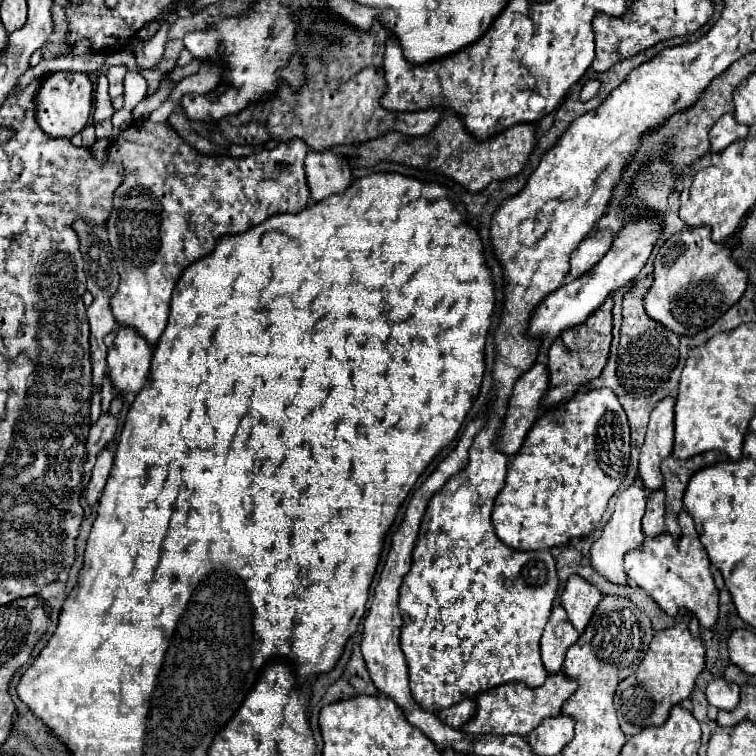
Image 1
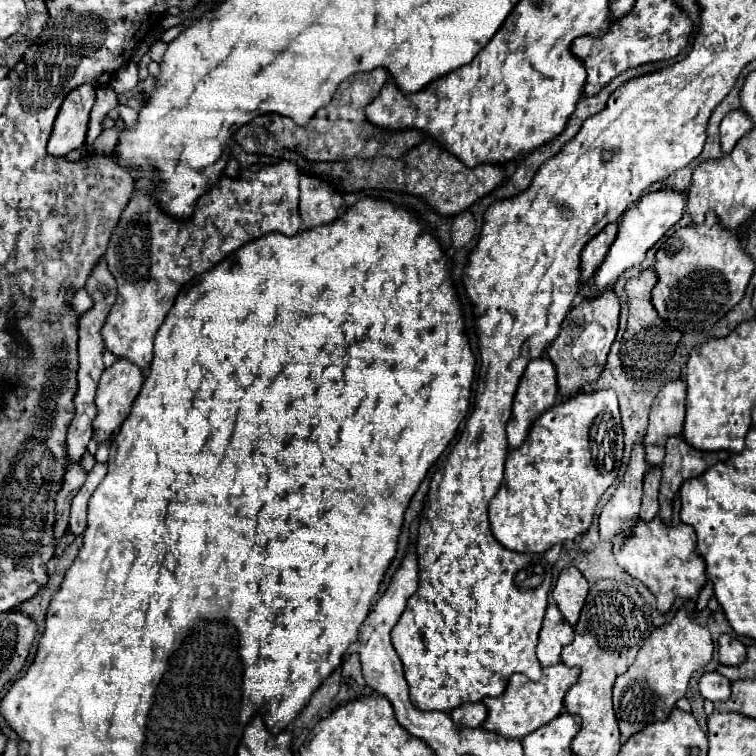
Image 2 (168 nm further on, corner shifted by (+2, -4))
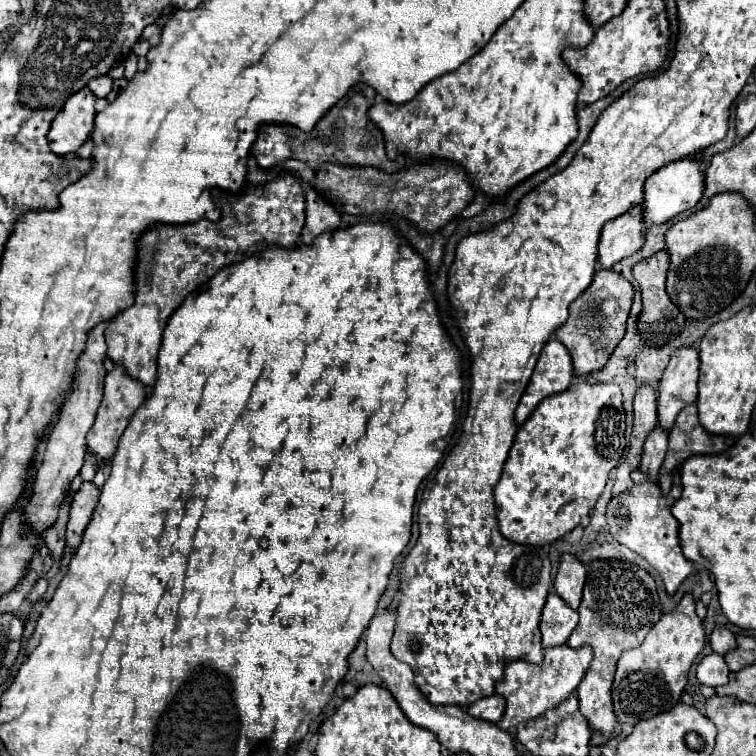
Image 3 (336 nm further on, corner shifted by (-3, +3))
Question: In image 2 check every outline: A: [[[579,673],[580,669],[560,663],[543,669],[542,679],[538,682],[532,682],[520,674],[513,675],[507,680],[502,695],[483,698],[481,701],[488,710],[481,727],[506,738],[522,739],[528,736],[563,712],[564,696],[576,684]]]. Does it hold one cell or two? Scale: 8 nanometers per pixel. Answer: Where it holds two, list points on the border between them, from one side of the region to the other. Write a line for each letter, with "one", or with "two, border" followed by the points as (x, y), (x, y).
A: one

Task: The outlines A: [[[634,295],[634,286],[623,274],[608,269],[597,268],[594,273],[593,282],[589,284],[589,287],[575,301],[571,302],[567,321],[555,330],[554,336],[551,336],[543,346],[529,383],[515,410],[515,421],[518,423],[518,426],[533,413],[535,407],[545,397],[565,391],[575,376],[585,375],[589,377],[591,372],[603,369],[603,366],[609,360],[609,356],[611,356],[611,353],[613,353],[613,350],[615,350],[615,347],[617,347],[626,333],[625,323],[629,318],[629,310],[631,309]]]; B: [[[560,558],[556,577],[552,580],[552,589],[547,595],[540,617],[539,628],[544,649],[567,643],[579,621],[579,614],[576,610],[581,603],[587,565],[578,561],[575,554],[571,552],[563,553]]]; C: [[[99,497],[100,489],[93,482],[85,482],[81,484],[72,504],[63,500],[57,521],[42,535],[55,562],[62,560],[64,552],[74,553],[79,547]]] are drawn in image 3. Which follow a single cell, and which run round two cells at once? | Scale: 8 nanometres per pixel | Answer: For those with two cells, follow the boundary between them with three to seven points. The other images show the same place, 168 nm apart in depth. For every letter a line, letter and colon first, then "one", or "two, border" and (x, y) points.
A: two, border (555, 335), (568, 350), (574, 376)
B: two, border (552, 589), (571, 607), (576, 609)
C: two, border (70, 504), (69, 518), (65, 527), (65, 547), (67, 550)

